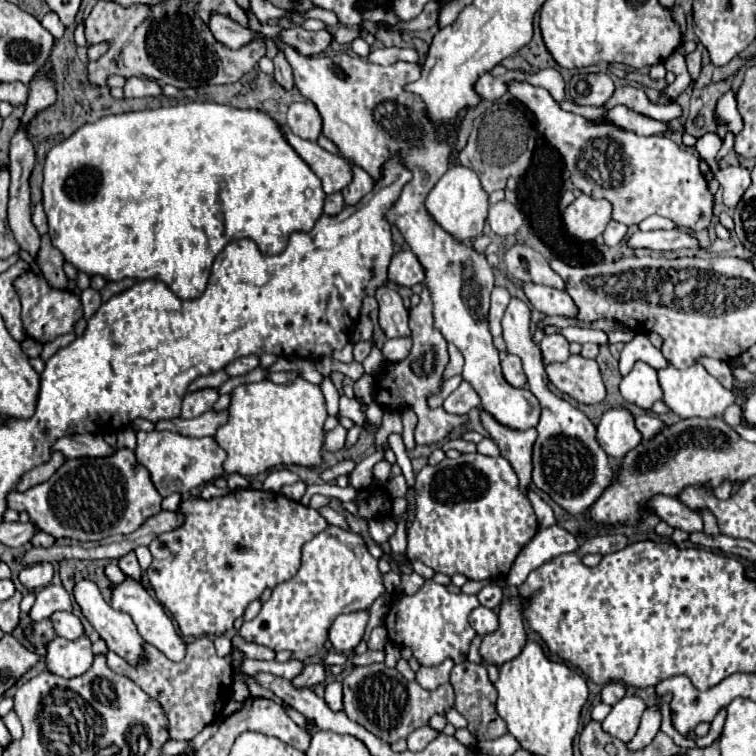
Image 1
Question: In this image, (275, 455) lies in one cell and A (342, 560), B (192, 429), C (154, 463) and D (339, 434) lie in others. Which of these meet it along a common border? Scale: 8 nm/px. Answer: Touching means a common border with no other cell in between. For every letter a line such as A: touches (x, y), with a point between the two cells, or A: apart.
A: apart
B: touches (221, 423)
C: touches (224, 451)
D: touches (322, 442)

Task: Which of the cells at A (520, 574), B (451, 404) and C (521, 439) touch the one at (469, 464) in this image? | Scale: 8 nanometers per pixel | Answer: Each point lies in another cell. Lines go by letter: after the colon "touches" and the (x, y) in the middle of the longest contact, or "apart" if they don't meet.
A: touches (518, 553)
B: apart
C: touches (514, 472)

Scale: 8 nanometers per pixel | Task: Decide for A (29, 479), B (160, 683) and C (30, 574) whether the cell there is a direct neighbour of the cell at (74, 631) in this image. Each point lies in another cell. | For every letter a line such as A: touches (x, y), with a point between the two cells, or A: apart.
A: apart
B: apart
C: apart

